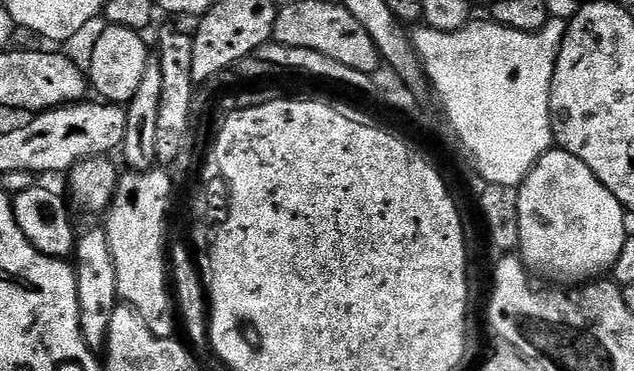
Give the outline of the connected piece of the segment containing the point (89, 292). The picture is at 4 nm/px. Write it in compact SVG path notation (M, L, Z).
M104 229L89 230L77 239L75 251L75 273L77 275L77 303L79 304L79 328L89 349L101 352L105 349L107 328L111 326L113 310L119 304L115 260L111 256L111 244Z

